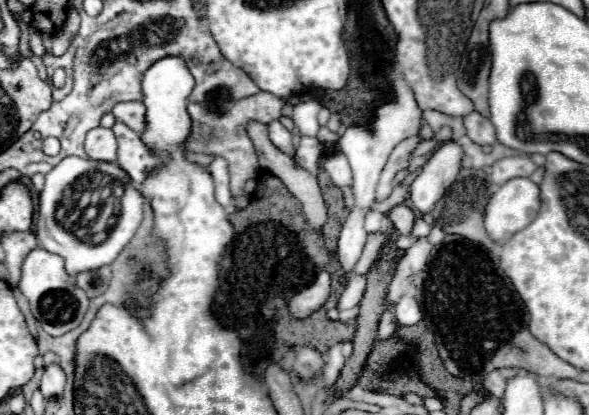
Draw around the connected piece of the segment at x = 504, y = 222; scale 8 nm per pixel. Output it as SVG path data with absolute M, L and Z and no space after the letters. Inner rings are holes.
M525 178L523 180L509 180L489 198L489 204L485 210L485 230L491 236L491 240L501 242L509 234L523 230L535 218L535 214L539 212L539 206L541 206L539 184L525 180Z

